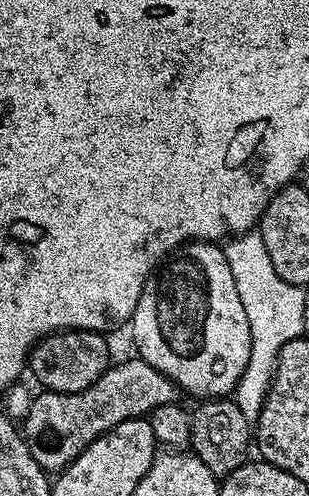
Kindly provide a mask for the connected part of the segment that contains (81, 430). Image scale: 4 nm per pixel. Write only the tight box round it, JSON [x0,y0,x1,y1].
[20,356,180,472]

